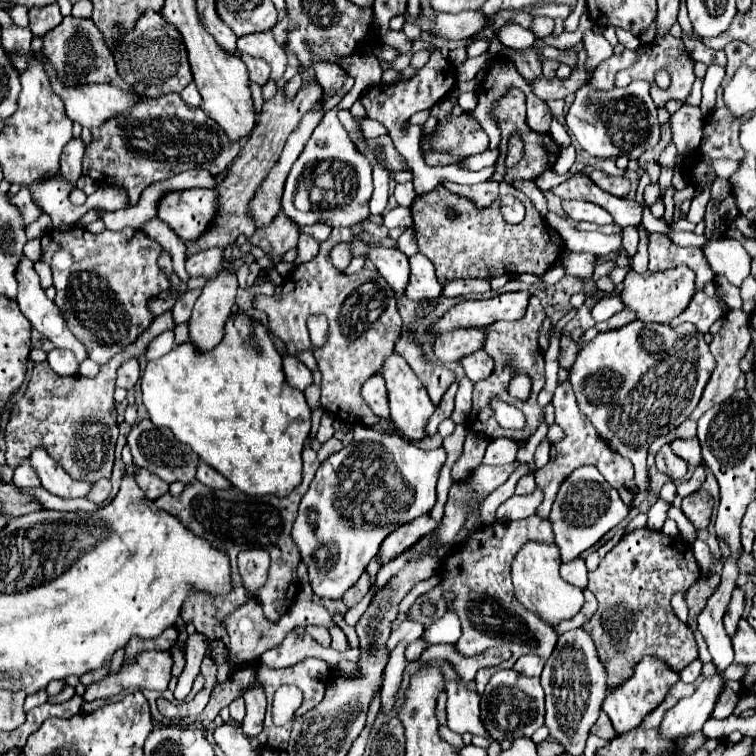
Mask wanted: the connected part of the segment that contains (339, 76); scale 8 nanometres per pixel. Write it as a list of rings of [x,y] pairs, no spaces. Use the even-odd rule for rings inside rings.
[[[321,61],[313,66],[315,76],[320,83],[324,93],[329,97],[337,95],[347,80],[349,75],[346,75],[339,65],[327,61]]]

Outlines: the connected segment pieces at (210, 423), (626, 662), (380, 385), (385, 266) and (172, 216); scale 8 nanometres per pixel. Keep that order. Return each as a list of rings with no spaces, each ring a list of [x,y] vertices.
[[[230,317],[224,339],[208,353],[200,353],[192,343],[184,343],[160,359],[148,361],[142,375],[142,395],[154,425],[172,429],[172,433],[190,445],[204,463],[224,475],[242,493],[286,497],[300,485],[300,455],[310,435],[310,407],[300,389],[290,389],[290,385],[286,385],[282,357],[276,351],[270,333],[264,325],[252,325],[250,317]]]
[[[648,527],[636,529],[628,535],[624,535],[620,539],[620,543],[600,561],[598,569],[588,573],[588,579],[590,579],[588,589],[598,599],[598,611],[594,613],[594,617],[590,621],[586,621],[582,625],[582,629],[586,629],[586,633],[590,633],[590,637],[594,639],[594,645],[598,649],[598,657],[600,657],[602,665],[606,665],[608,691],[612,689],[612,685],[622,685],[622,681],[626,681],[626,677],[630,677],[630,669],[634,669],[634,665],[646,655],[658,657],[674,671],[684,669],[690,661],[694,661],[698,657],[698,649],[696,649],[692,631],[686,627],[686,623],[682,623],[674,615],[674,611],[670,607],[672,595],[676,591],[688,589],[698,577],[700,577],[700,567],[694,559],[692,545],[688,541],[684,541],[682,537],[668,537],[662,531],[652,531]]]
[[[374,375],[364,381],[362,385],[362,397],[368,403],[368,407],[382,419],[388,417],[388,397],[386,397],[386,385],[380,375]]]
[[[354,237],[350,241],[352,245],[352,257],[366,257],[374,263],[374,267],[378,269],[378,273],[390,283],[390,287],[398,293],[404,295],[404,287],[410,275],[410,267],[408,267],[408,257],[398,251],[398,249],[388,249],[382,245],[368,245],[362,239]]]
[[[184,189],[166,193],[158,201],[158,217],[182,239],[192,241],[200,237],[214,213],[216,213],[216,191],[214,189]]]

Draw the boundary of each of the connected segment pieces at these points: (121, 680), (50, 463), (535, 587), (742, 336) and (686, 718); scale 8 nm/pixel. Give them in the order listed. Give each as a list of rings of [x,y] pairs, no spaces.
[[[146,651],[138,653],[134,661],[128,661],[122,665],[118,673],[106,675],[102,681],[96,681],[86,687],[82,699],[94,701],[94,699],[106,699],[110,695],[118,695],[130,685],[134,689],[154,689],[154,691],[166,691],[170,681],[170,669],[172,669],[172,657],[168,651]]]
[[[36,449],[30,455],[30,461],[42,481],[42,487],[56,497],[62,497],[62,499],[84,497],[92,487],[90,483],[74,481],[70,475],[66,475],[64,469],[52,457],[48,457],[48,453],[44,449]]]
[[[528,541],[522,545],[522,549],[516,553],[512,561],[512,581],[514,581],[514,595],[516,599],[532,613],[536,613],[540,619],[552,623],[554,627],[566,619],[574,617],[582,603],[584,595],[582,589],[566,583],[560,573],[560,551],[556,545],[544,545],[542,541]]]
[[[730,309],[726,311],[726,315],[722,317],[724,319],[724,325],[722,329],[714,335],[714,341],[709,344],[710,353],[714,355],[716,359],[716,367],[714,367],[714,373],[710,375],[710,381],[706,385],[706,393],[702,393],[702,401],[698,403],[698,409],[694,409],[694,413],[690,415],[692,421],[698,421],[710,407],[726,401],[728,397],[734,395],[734,391],[738,389],[744,389],[744,373],[740,371],[738,363],[740,359],[744,357],[744,353],[748,351],[748,345],[750,345],[750,331],[748,331],[748,313],[744,313],[742,309]]]
[[[716,673],[714,677],[704,679],[694,695],[680,699],[674,709],[670,709],[660,725],[660,735],[664,739],[676,741],[686,737],[688,733],[700,731],[706,719],[710,719],[710,713],[718,701],[718,693],[722,693],[726,681],[722,679],[722,673]]]

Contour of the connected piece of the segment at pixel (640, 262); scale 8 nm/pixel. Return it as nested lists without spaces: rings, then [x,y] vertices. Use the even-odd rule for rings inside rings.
[[[642,224],[638,226],[639,245],[636,255],[631,259],[632,270],[638,274],[648,270],[648,243],[649,233]]]

